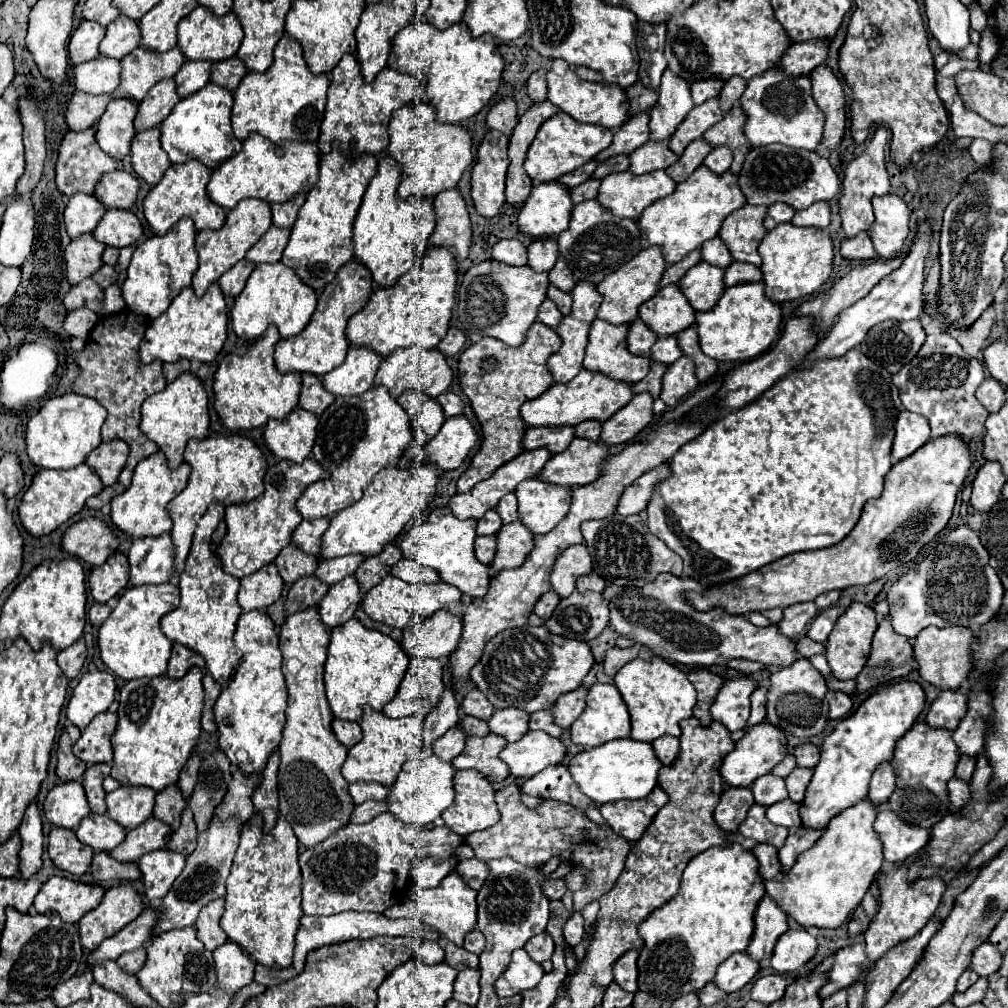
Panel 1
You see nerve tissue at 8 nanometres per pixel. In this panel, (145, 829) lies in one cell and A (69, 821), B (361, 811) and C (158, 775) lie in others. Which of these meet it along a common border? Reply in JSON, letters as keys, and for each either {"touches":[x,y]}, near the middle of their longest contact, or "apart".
{"A":"apart","B":"apart","C":"apart"}

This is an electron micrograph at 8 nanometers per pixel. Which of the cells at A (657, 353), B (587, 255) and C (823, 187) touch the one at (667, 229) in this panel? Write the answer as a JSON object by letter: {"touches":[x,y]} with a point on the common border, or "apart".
{"A":"apart","B":{"touches":[640,233]},"C":{"touches":[741,190]}}

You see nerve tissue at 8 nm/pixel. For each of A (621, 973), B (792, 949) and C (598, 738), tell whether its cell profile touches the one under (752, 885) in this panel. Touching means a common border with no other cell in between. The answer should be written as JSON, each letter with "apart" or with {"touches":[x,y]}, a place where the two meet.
{"A":{"touches":[637,970]},"B":"apart","C":"apart"}

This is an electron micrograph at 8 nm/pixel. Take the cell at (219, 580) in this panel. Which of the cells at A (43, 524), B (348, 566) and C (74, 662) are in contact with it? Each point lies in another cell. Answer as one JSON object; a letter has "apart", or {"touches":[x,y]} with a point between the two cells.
{"A":"apart","B":"apart","C":"apart"}

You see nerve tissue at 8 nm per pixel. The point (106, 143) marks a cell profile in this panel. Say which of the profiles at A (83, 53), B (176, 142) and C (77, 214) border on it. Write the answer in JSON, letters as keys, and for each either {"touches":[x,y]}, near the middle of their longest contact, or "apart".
{"A":"apart","B":"apart","C":"apart"}

